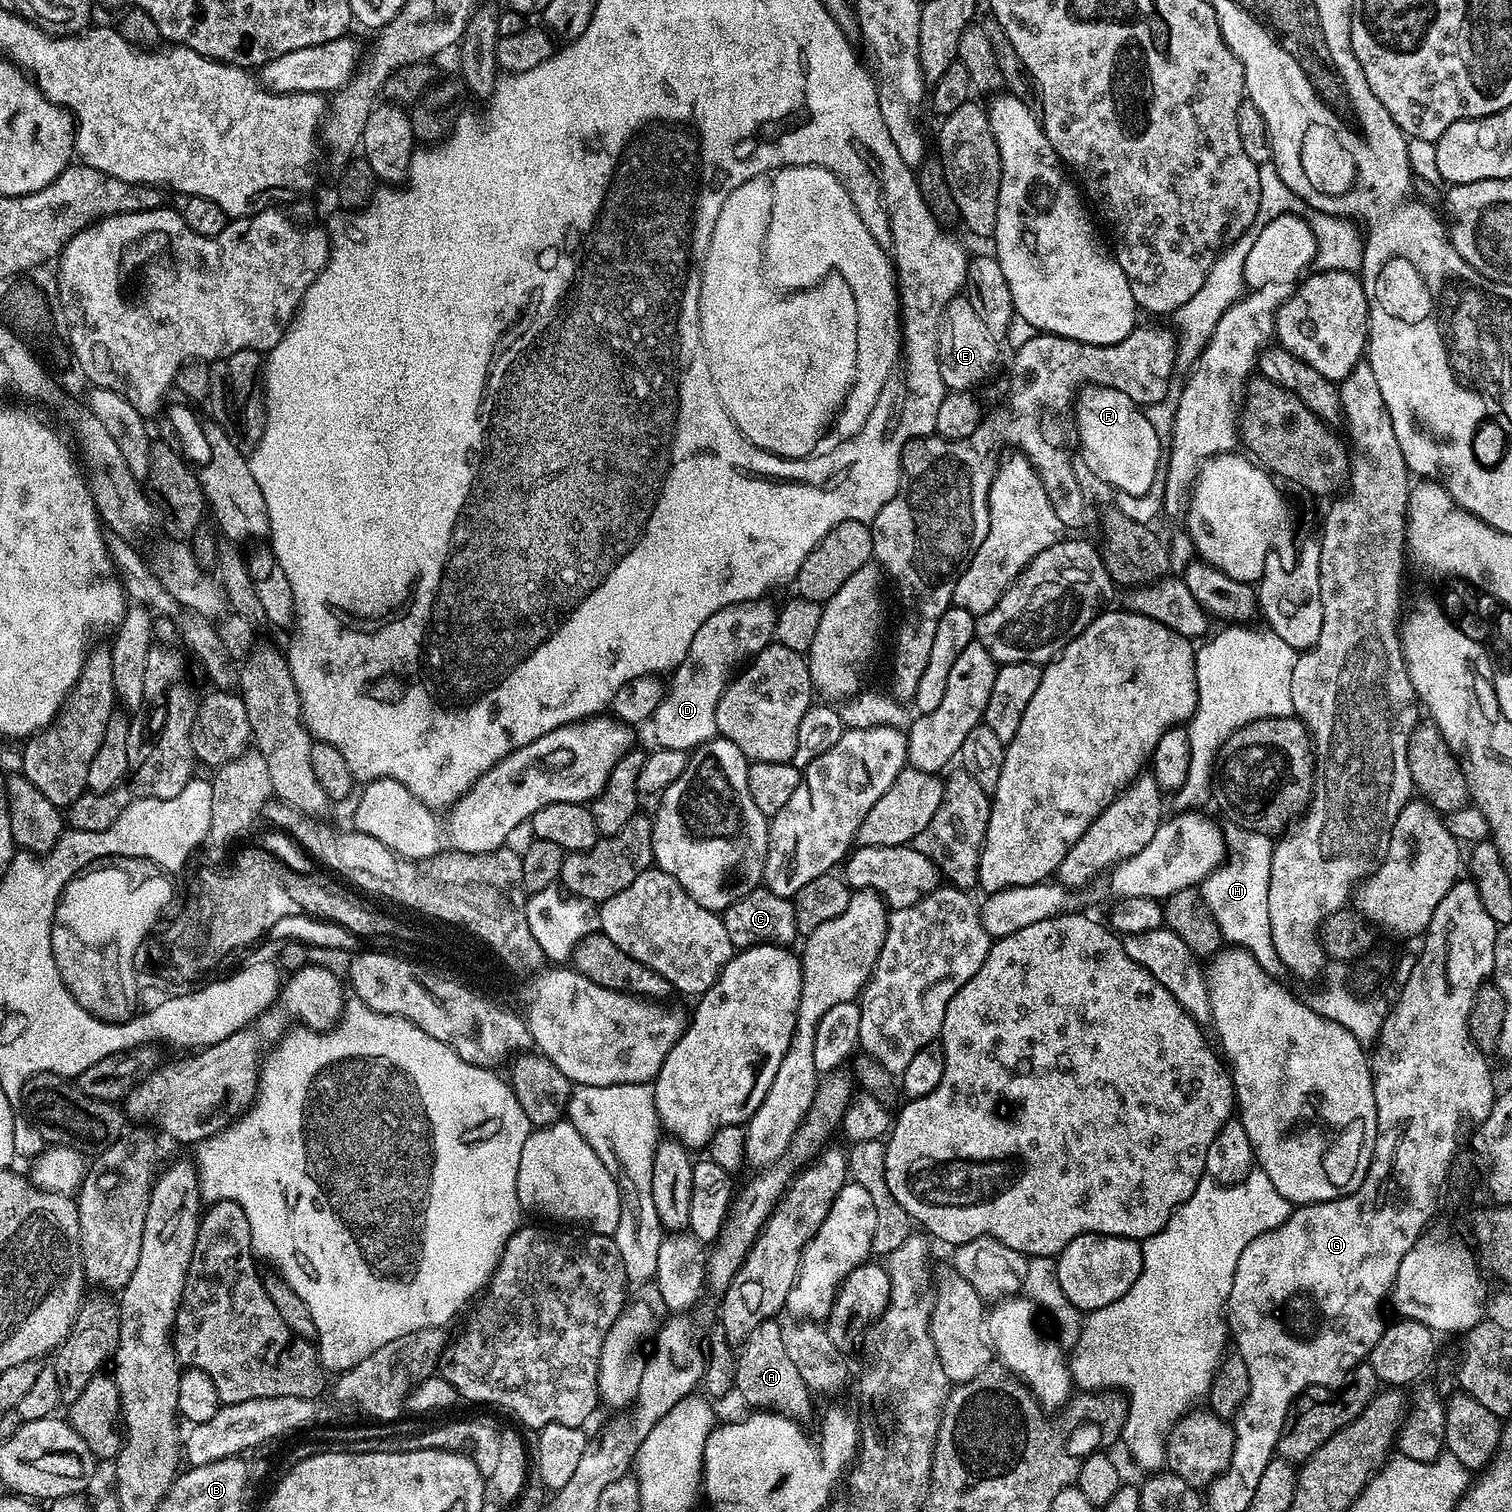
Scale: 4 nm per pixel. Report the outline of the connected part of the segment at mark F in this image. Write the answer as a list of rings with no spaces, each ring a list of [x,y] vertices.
[[[1085,385],[1081,387],[1074,400],[1074,436],[1080,439],[1079,459],[1090,466],[1093,474],[1098,474],[1102,482],[1106,482],[1109,489],[1125,492],[1128,496],[1140,496],[1148,488],[1148,483],[1152,480],[1152,467],[1156,464],[1156,459],[1162,456],[1162,438],[1148,421],[1145,409],[1141,405],[1135,404],[1122,391],[1116,391],[1110,387],[1100,385]]]

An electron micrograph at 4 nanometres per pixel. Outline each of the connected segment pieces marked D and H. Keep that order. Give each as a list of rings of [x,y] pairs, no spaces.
[[[748,601],[724,607],[699,627],[686,658],[673,669],[664,697],[650,722],[659,747],[690,752],[717,737],[717,704],[736,668],[767,648],[773,639],[777,613],[774,606],[765,602]]]
[[[1241,828],[1232,831],[1230,840],[1228,838],[1226,842],[1226,861],[1200,881],[1198,899],[1229,945],[1254,954],[1266,936],[1263,932],[1262,902],[1269,872],[1269,853],[1263,850],[1256,856],[1256,852],[1262,848],[1263,833]]]

